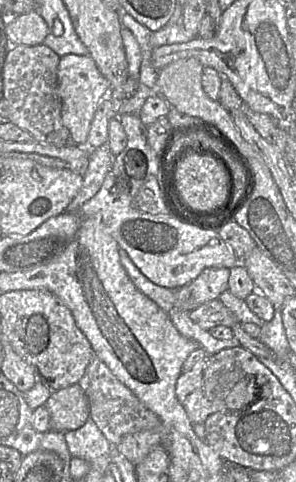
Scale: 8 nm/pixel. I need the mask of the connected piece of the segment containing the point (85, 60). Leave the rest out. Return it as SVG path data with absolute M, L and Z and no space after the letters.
M89 55L60 57L57 80L58 91L62 100L61 117L63 125L69 130L75 144L85 145L97 107L111 91L110 83L100 73L96 63Z

